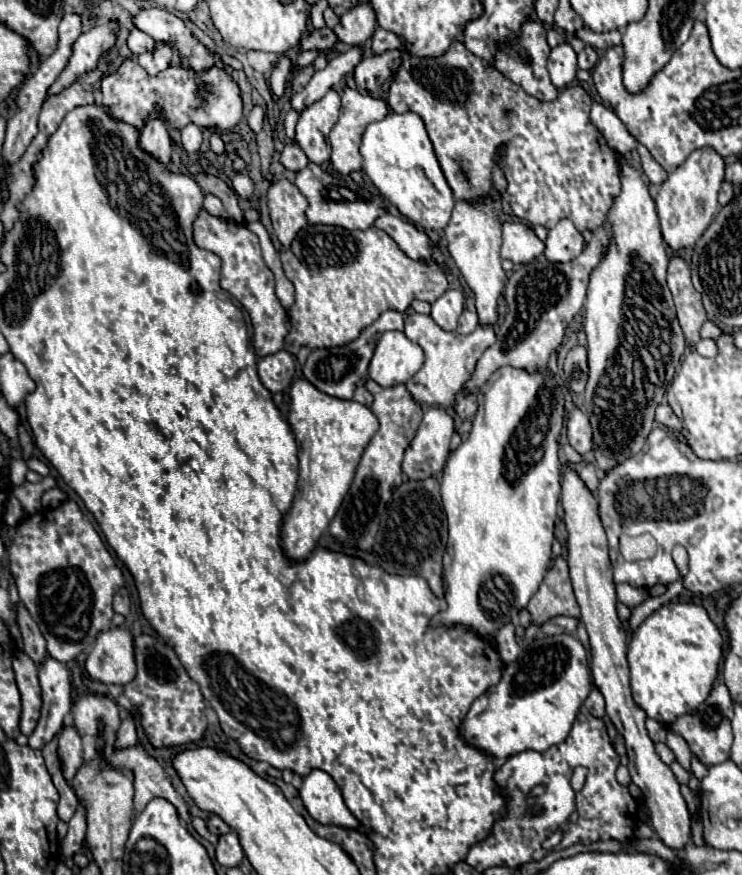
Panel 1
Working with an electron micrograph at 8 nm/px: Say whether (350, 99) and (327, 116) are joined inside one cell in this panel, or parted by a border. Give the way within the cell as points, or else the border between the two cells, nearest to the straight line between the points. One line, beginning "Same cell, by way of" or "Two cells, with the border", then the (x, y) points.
Two cells, with the border (330, 161), (332, 148), (331, 143), (329, 142), (329, 134), (331, 133), (333, 126), (337, 123), (337, 120), (340, 116), (340, 92)

